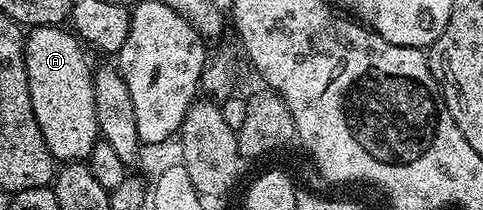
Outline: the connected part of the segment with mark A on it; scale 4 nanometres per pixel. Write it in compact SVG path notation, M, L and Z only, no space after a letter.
M42 24L27 33L24 61L30 102L34 102L34 118L38 118L38 130L42 130L42 138L46 138L53 160L84 162L98 142L94 114L94 68L84 57L85 45L71 31L64 30L60 26Z

